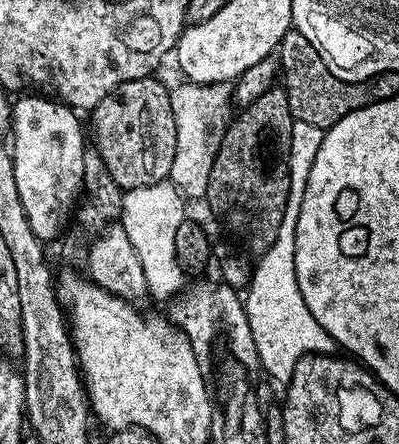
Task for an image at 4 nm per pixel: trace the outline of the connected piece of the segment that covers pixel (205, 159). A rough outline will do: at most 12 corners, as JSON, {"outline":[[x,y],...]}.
{"outline":[[226,82],[170,90],[177,146],[169,179],[206,198],[215,123],[228,122]]}

